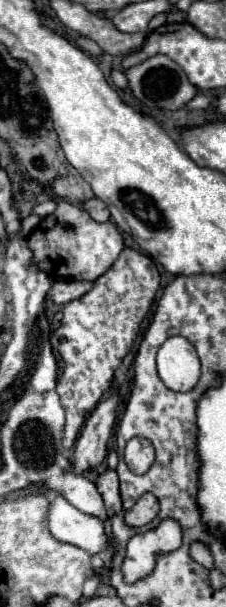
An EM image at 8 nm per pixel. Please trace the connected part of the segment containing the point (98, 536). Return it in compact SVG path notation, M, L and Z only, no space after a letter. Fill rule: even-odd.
M55 496L51 502L49 530L59 542L79 546L89 554L99 554L109 546L103 520L77 510L63 496Z

